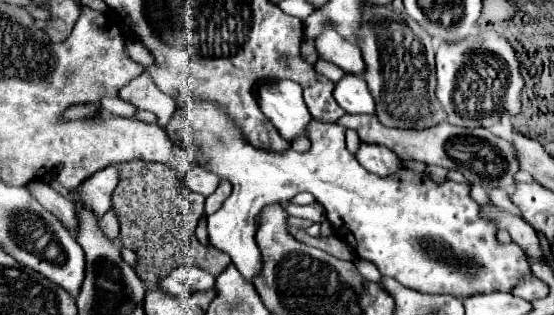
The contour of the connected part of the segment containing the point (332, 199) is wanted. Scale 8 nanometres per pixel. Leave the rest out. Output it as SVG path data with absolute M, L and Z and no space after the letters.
M188 99L178 105L170 123L166 125L168 137L184 147L196 161L198 167L216 173L220 179L232 183L232 195L222 203L222 207L208 217L208 237L214 247L228 253L232 263L250 281L250 275L258 271L260 251L254 243L256 235L256 215L272 203L286 203L296 193L308 191L316 197L320 205L326 209L326 219L332 223L334 235L346 241L360 259L366 259L378 267L378 271L386 277L394 277L406 287L414 287L426 293L448 293L464 299L474 291L510 291L518 285L524 273L530 273L524 251L516 243L500 245L496 241L496 225L484 221L480 217L480 205L470 197L470 185L446 181L434 183L426 173L414 173L410 169L400 169L398 175L378 177L368 173L354 155L348 153L344 143L346 129L338 127L338 123L314 123L310 121L307 138L312 143L308 153L298 153L294 149L286 149L282 153L258 149L248 143L242 135L240 127L224 113L224 107L208 101L208 99Z

